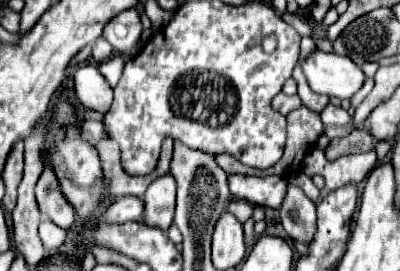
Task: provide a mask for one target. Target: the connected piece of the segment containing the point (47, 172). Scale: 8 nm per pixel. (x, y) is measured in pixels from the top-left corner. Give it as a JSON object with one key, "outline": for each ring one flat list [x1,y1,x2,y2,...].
{"outline":[[50,166,44,168,36,184,36,200,38,200,40,212,48,216,56,226,68,230,74,224,76,214,70,210,70,206,66,206,66,200,62,198,62,194,58,194,58,178,54,178,54,172,50,170]]}

